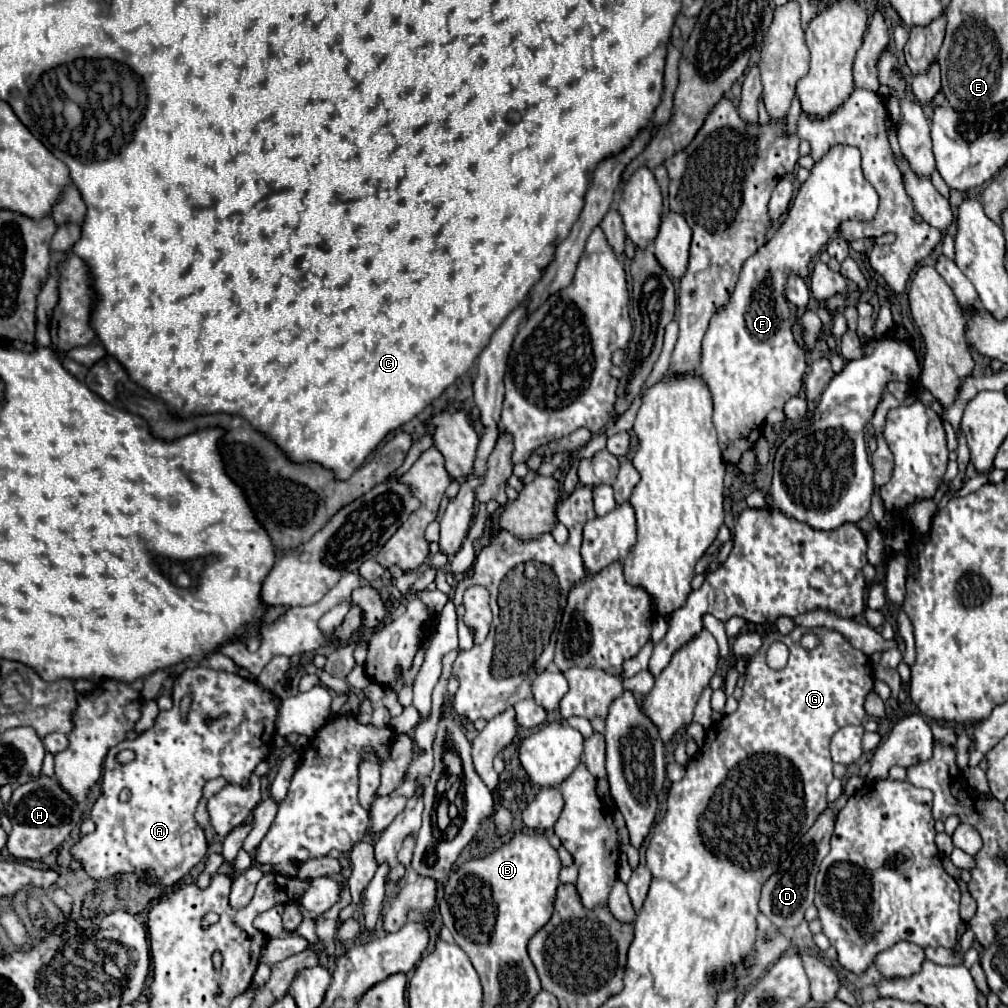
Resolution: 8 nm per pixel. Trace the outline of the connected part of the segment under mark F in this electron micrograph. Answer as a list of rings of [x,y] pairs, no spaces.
[[[833,145],[815,163],[815,167],[811,169],[811,177],[799,187],[799,193],[779,231],[753,257],[745,261],[739,283],[731,293],[731,301],[723,309],[719,309],[709,323],[709,329],[703,339],[703,355],[699,365],[699,375],[703,377],[703,383],[711,391],[713,399],[713,423],[719,433],[723,461],[733,465],[741,461],[741,455],[751,449],[761,437],[761,429],[769,411],[783,409],[783,405],[791,397],[797,397],[799,389],[803,387],[803,375],[807,367],[805,351],[801,345],[797,345],[791,333],[791,325],[787,321],[789,307],[785,299],[785,281],[789,271],[797,273],[799,277],[805,277],[809,273],[813,257],[823,249],[823,245],[827,245],[829,237],[833,237],[833,233],[837,231],[837,225],[845,219],[871,219],[877,211],[877,203],[879,197],[873,185],[861,173],[859,149],[851,145]]]

